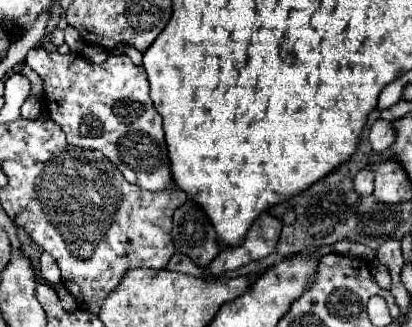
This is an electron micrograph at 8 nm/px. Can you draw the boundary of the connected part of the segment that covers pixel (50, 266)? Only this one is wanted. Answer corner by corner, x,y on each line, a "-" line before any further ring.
42,252
40,256
40,276
50,284
58,284
60,282
60,270
58,270
58,264
54,262
54,258
50,258
50,254

